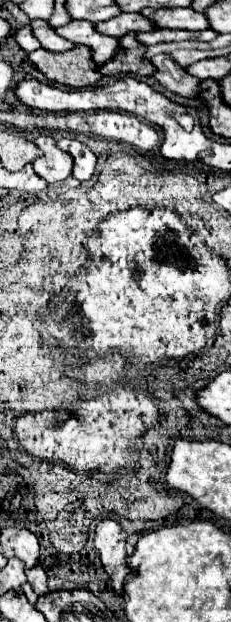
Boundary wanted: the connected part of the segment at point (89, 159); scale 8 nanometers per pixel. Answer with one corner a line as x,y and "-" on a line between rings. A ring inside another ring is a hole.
69,137
59,139
57,145
75,159
73,177
79,181
91,179
91,175
95,171
95,163
97,163
97,157
93,155
93,151
85,143
81,143
79,139
69,139

